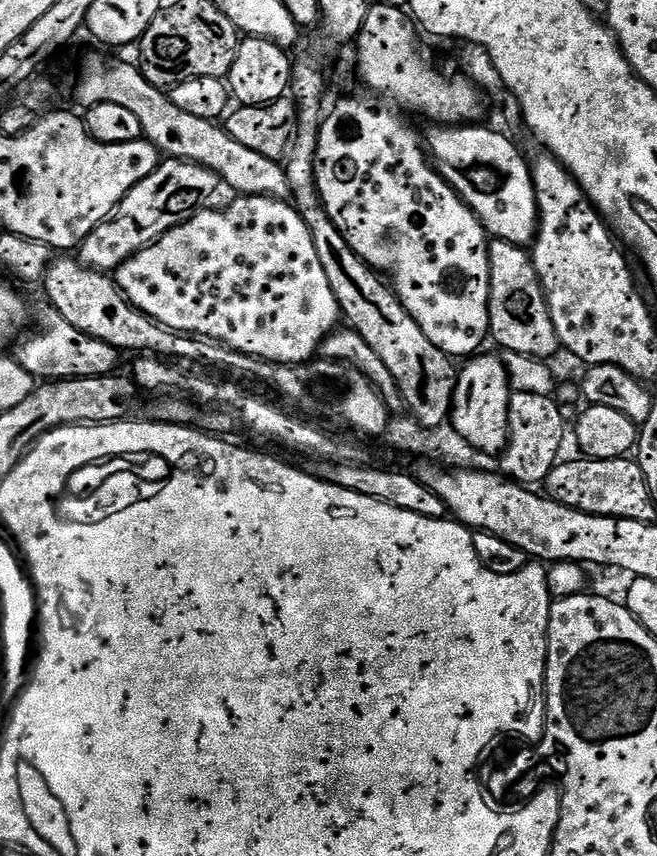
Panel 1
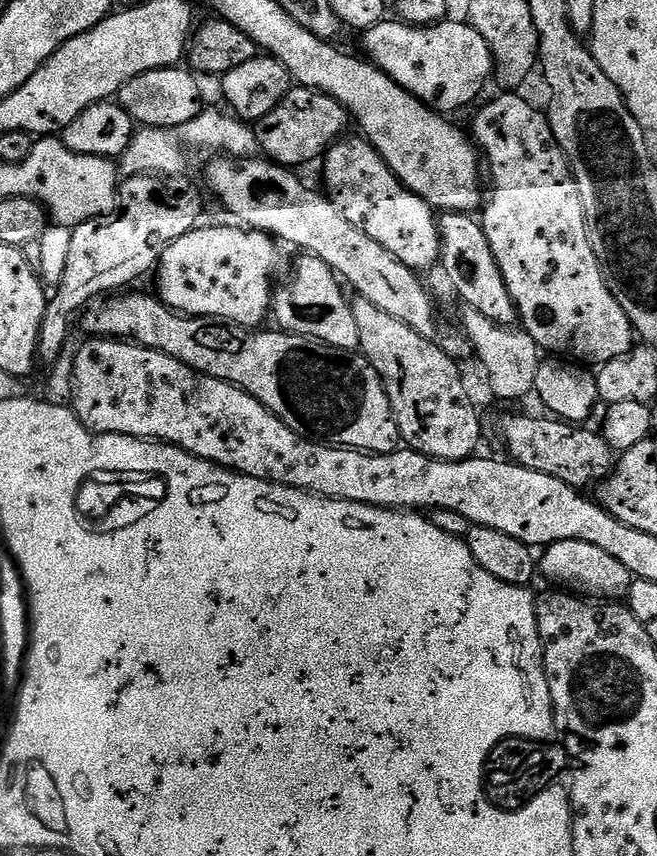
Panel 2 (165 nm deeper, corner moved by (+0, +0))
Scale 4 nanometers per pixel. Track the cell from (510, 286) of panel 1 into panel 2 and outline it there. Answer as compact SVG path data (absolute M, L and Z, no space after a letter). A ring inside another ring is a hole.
M444 212L439 217L442 241L442 264L448 267L448 276L456 292L469 304L472 312L480 312L496 324L512 326L517 323L518 311L510 290L498 268L498 262L479 219L459 212Z

